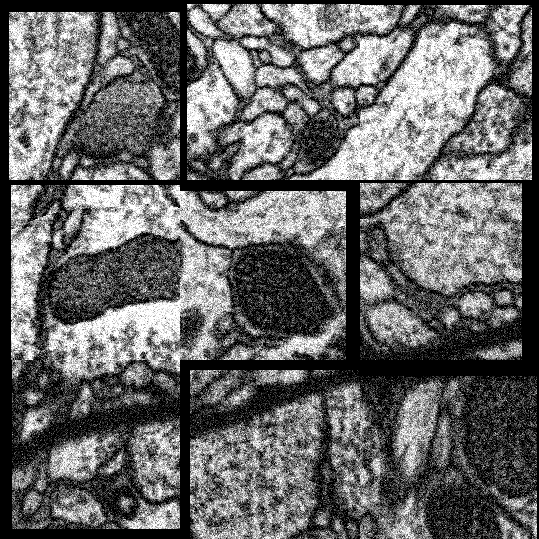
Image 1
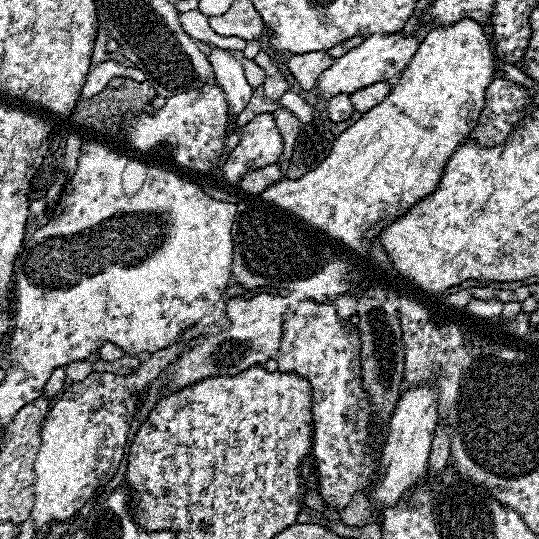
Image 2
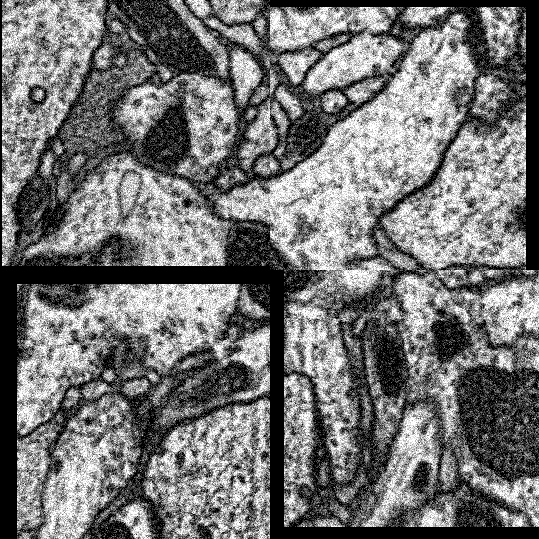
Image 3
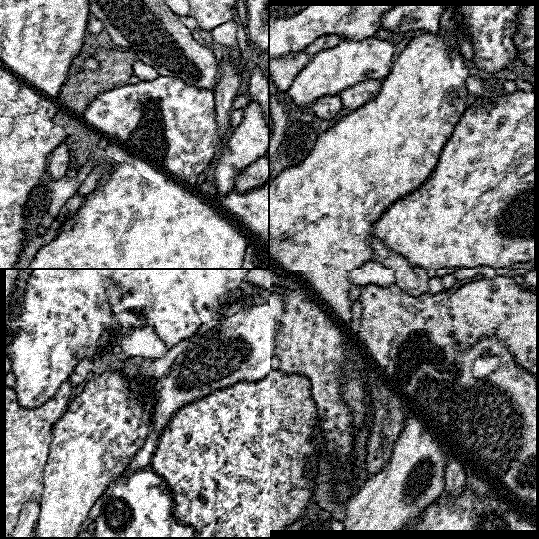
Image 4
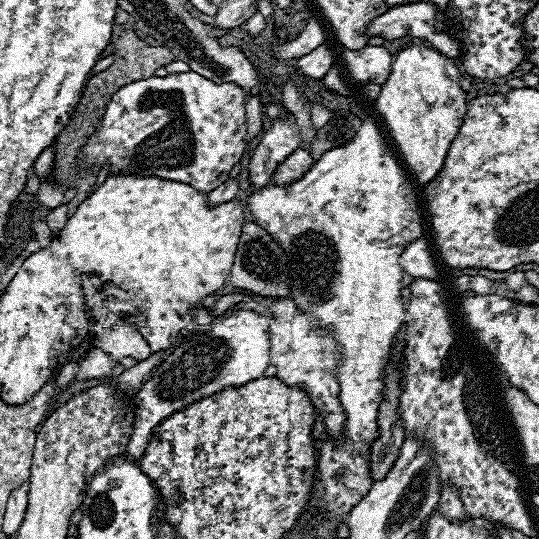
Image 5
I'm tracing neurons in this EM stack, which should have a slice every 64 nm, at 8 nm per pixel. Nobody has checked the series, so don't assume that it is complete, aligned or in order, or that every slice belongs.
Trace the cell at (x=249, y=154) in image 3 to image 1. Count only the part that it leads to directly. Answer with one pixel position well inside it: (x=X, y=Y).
(x=268, y=141)

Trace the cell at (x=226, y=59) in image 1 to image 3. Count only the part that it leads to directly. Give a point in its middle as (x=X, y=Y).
(x=247, y=74)

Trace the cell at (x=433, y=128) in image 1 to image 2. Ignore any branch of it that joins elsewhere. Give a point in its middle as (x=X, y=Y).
(x=396, y=156)

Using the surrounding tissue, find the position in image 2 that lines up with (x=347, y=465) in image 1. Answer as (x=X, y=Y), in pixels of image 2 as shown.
(x=331, y=461)

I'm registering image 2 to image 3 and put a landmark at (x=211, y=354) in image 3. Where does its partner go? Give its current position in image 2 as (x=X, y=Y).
(x=200, y=327)

